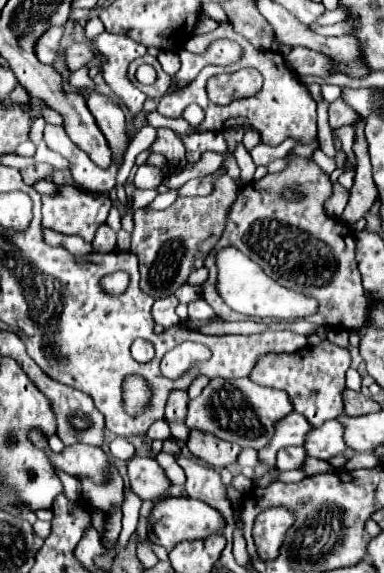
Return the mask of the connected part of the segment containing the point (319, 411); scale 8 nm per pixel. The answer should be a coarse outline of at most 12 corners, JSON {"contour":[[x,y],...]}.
{"contour":[[325,340],[261,356],[249,378],[285,390],[309,424],[343,414],[349,350]]}

